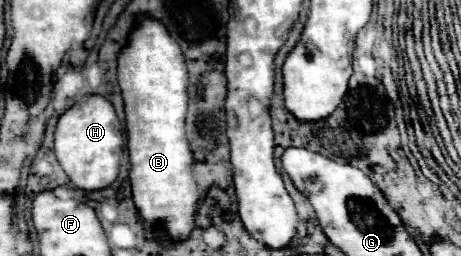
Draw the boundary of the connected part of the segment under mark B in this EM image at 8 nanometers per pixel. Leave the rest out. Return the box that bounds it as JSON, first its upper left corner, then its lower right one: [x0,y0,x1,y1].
[118,19,198,239]

